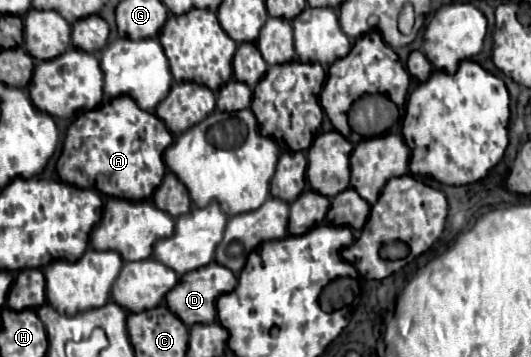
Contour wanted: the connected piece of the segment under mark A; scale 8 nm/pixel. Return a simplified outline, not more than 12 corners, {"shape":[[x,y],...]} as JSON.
{"shape":[[130,97],[68,127],[56,171],[144,201],[172,135]]}

